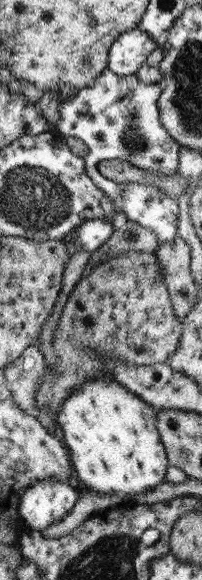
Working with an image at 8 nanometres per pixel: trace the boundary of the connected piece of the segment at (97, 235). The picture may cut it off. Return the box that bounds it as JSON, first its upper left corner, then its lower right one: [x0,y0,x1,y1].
[64,218,112,254]

